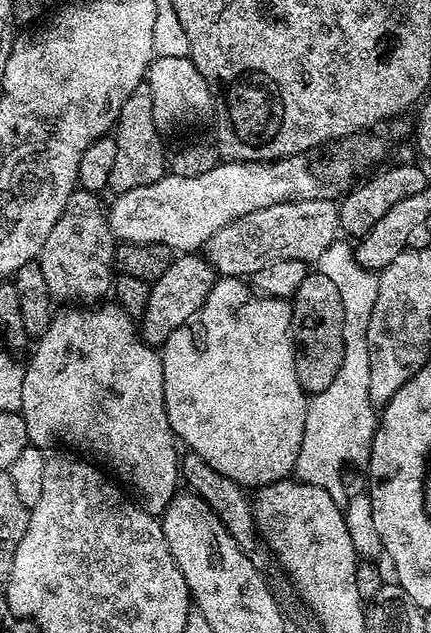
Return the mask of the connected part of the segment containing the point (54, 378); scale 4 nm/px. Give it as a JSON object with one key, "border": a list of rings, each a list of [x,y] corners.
{"border":[[[118,303],[107,304],[64,308],[67,309],[64,313],[56,312],[52,316],[50,327],[38,338],[36,345],[39,346],[35,354],[33,349],[31,362],[26,362],[23,370],[21,387],[21,412],[27,440],[44,451],[54,450],[51,449],[54,445],[72,445],[92,453],[87,455],[96,462],[104,461],[99,463],[134,494],[138,504],[148,513],[159,515],[181,485],[181,453],[175,450],[177,438],[165,411],[163,359],[139,336],[136,322],[131,322],[134,321],[132,314]]]}

